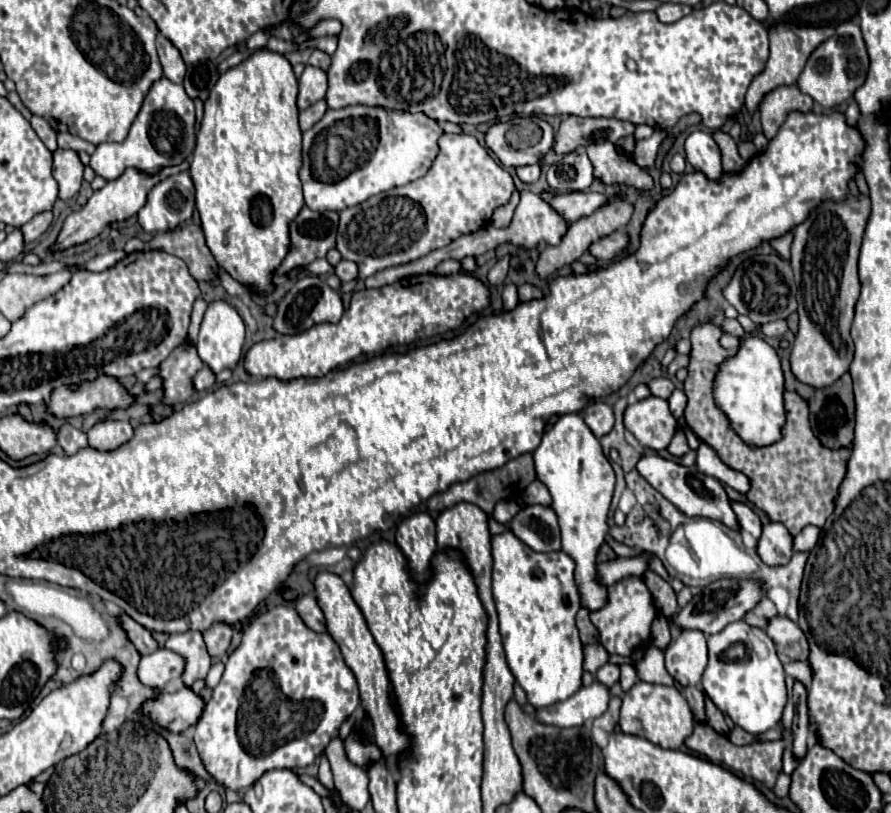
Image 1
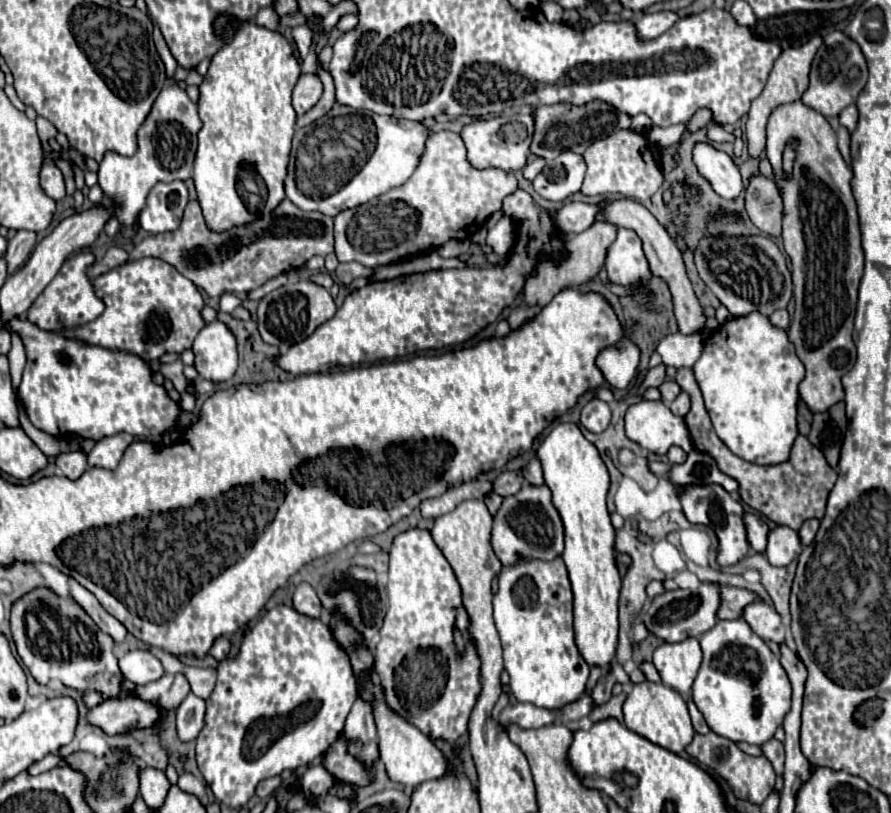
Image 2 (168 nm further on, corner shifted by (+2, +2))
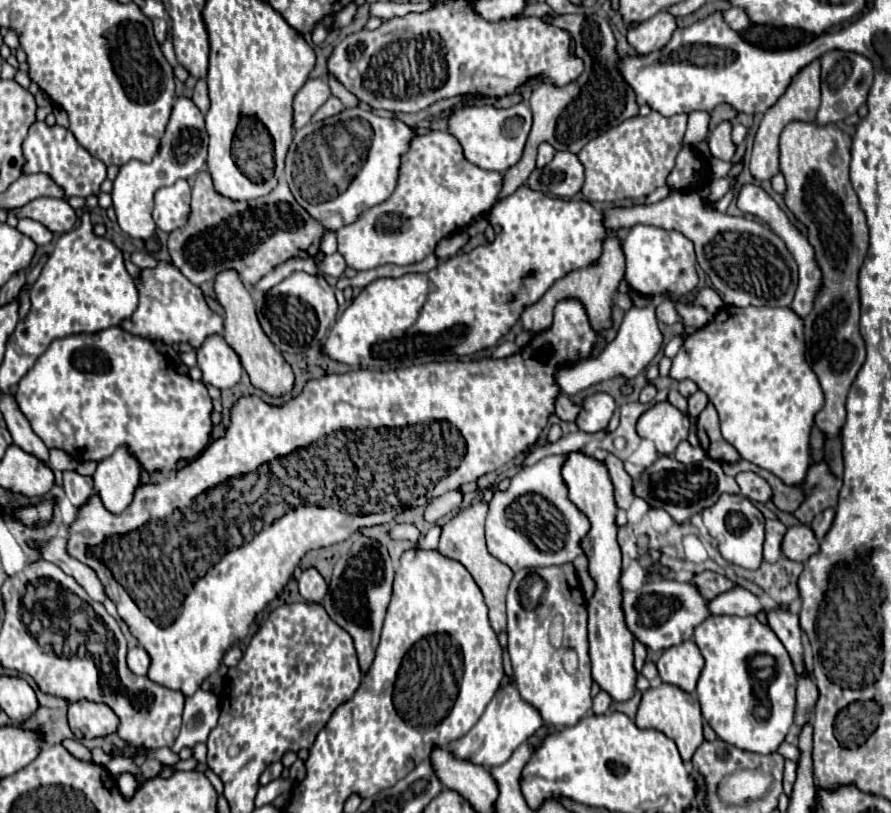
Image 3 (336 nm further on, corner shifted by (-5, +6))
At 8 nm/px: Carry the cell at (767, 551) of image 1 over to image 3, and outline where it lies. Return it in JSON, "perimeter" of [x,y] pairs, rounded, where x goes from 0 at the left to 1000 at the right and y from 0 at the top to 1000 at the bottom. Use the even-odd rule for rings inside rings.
{"perimeter":[[[908,646],[886,648],[879,663],[879,683],[888,690],[903,692],[910,683],[919,680],[919,665]]]}

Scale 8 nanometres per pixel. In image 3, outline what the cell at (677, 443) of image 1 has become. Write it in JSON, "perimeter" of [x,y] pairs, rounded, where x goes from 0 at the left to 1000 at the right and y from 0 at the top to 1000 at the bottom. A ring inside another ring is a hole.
{"perimeter":[[[764,542],[762,547],[760,547],[760,552],[758,552],[758,560],[755,560],[762,569],[785,569],[785,567],[789,567],[793,560],[791,560],[791,555],[782,547],[776,547],[773,542]]]}

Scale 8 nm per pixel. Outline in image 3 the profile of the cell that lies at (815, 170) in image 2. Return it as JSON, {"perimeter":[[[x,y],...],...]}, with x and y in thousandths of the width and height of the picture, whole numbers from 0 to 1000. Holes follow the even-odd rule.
{"perimeter":[[[886,151],[877,164],[877,213],[883,223],[881,250],[890,264],[906,277],[906,294],[915,304],[917,323],[924,333],[924,353],[915,368],[915,380],[901,392],[903,417],[906,417],[906,446],[919,464],[921,478],[926,483],[926,498],[915,513],[915,523],[928,540],[944,533],[948,520],[948,491],[955,471],[960,469],[966,449],[971,446],[971,422],[964,410],[964,353],[962,338],[969,326],[975,304],[975,282],[971,274],[971,262],[964,255],[964,245],[953,223],[953,198],[955,198],[955,169],[946,164],[939,154],[917,154],[917,151]]]}

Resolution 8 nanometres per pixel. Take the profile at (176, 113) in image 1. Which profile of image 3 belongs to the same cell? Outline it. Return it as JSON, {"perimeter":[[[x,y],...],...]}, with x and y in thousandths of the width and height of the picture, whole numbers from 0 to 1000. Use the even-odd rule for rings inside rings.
{"perimeter":[[[201,119],[194,129],[194,139],[190,146],[190,154],[185,159],[185,166],[181,171],[181,181],[169,200],[158,198],[145,198],[136,205],[129,225],[127,225],[127,257],[131,262],[134,279],[149,294],[169,294],[174,289],[174,272],[169,267],[172,260],[172,240],[178,230],[194,228],[199,220],[210,220],[219,213],[223,213],[230,205],[232,196],[232,161],[226,137],[219,132],[219,127],[210,119]]]}

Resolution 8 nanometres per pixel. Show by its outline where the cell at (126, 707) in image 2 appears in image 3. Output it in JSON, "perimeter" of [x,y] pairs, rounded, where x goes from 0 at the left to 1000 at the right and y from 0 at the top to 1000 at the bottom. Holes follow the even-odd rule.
{"perimeter":[[[95,860],[77,867],[75,887],[89,909],[120,907],[131,899],[131,879],[116,865],[100,865]]]}

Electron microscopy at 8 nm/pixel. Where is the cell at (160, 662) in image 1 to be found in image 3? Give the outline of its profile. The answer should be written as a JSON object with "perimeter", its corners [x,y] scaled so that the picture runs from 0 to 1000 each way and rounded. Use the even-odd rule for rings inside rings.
{"perimeter":[[[149,796],[143,801],[143,820],[152,830],[165,830],[167,823],[167,806],[160,796]]]}

